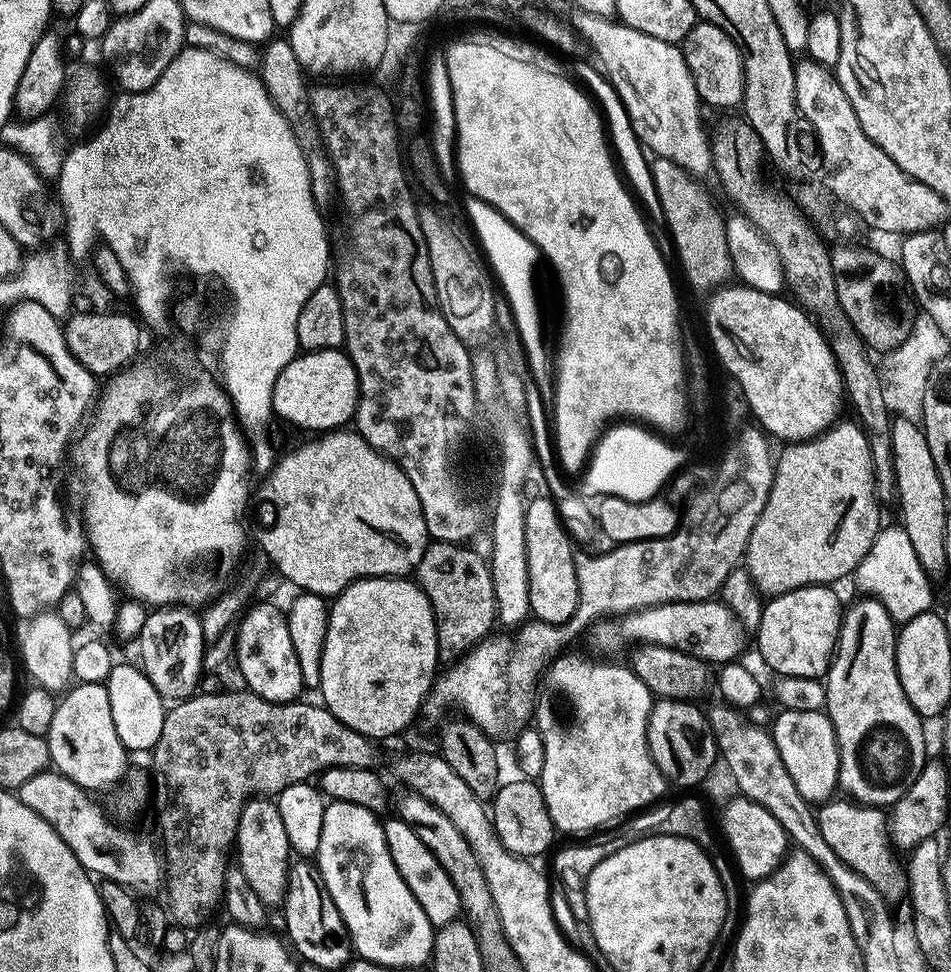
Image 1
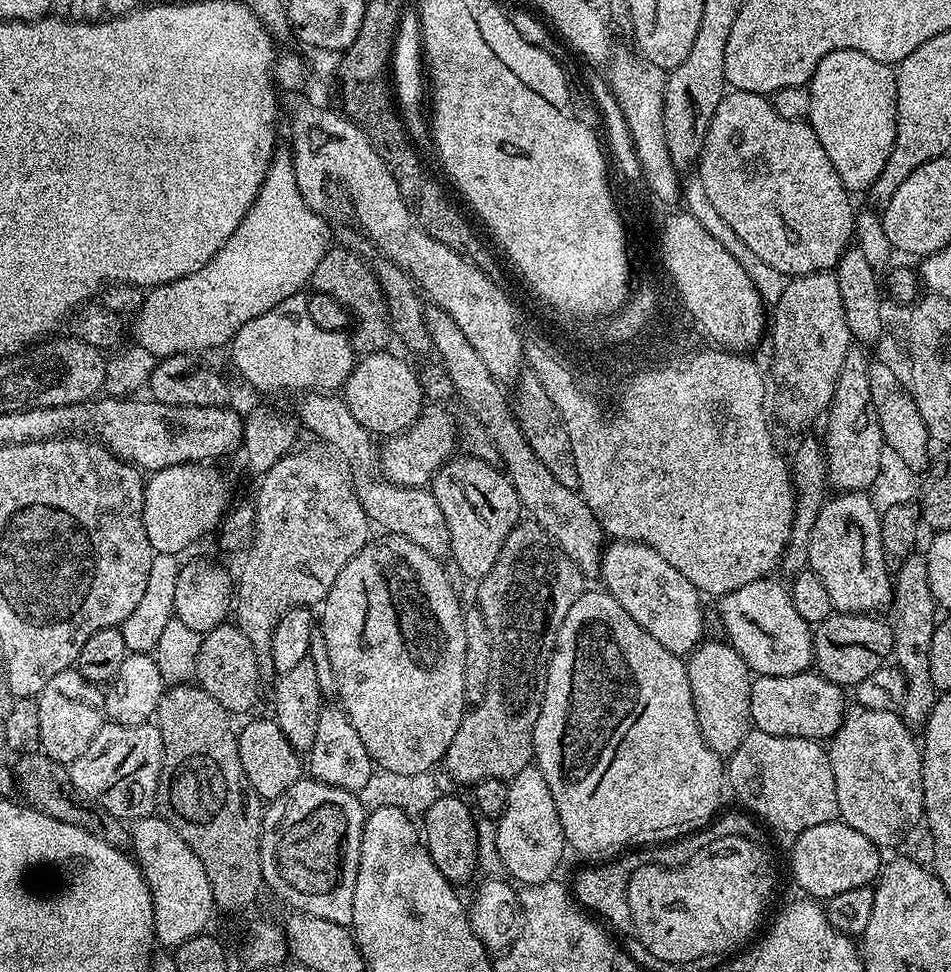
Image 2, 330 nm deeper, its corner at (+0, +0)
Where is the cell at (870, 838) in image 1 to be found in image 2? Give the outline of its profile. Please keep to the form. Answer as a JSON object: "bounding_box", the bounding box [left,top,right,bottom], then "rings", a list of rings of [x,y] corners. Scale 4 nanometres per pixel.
{"bounding_box":[726,731,840,834],"rings":[[[749,731],[748,736],[742,738],[742,746],[738,746],[738,750],[734,750],[734,754],[727,757],[726,784],[731,795],[733,792],[742,803],[748,804],[744,805],[747,811],[753,817],[763,821],[769,829],[771,829],[770,827],[781,828],[784,832],[795,834],[810,826],[833,823],[840,815],[838,793],[835,789],[834,772],[831,769],[829,753],[825,751],[819,740]]]}

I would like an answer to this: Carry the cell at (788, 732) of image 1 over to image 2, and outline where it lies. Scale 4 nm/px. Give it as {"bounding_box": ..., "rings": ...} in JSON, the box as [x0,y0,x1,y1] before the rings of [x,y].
{"bounding_box":[750,670,844,742],"rings":[[[812,670],[793,676],[756,676],[750,690],[752,723],[757,732],[828,742],[843,724],[844,694],[843,687]]]}

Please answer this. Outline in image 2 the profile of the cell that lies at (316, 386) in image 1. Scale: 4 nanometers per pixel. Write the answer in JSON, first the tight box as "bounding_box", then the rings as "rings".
{"bounding_box":[342,350,426,438],"rings":[[[392,350],[371,352],[368,356],[360,356],[352,373],[348,376],[348,381],[344,383],[343,391],[342,398],[346,402],[350,414],[354,414],[354,418],[358,418],[358,422],[362,422],[362,426],[366,426],[368,432],[380,438],[396,436],[399,432],[405,432],[418,419],[426,404],[424,392],[420,389],[420,380],[416,377],[415,370],[402,357],[395,356]]]}

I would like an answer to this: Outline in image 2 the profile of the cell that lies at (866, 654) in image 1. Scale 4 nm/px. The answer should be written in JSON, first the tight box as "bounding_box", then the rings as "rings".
{"bounding_box":[808,492,894,614],"rings":[[[840,492],[833,500],[832,497],[825,499],[818,522],[814,522],[812,541],[808,547],[808,568],[822,582],[822,586],[826,586],[826,594],[830,594],[830,602],[837,613],[876,614],[880,612],[879,608],[889,607],[894,580],[890,575],[890,564],[884,556],[880,519],[881,513],[871,495]]]}

